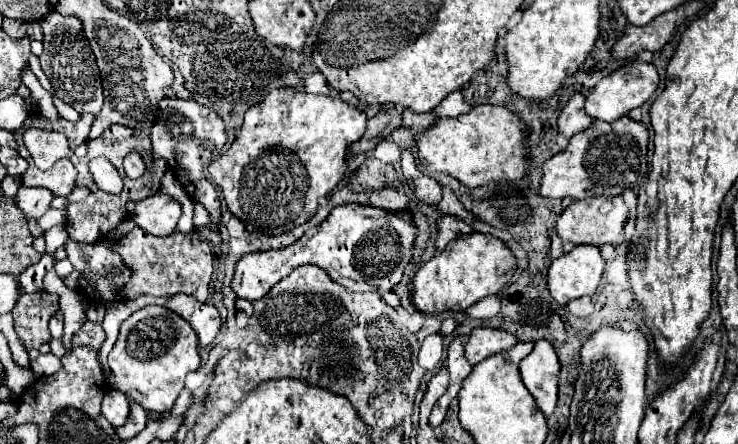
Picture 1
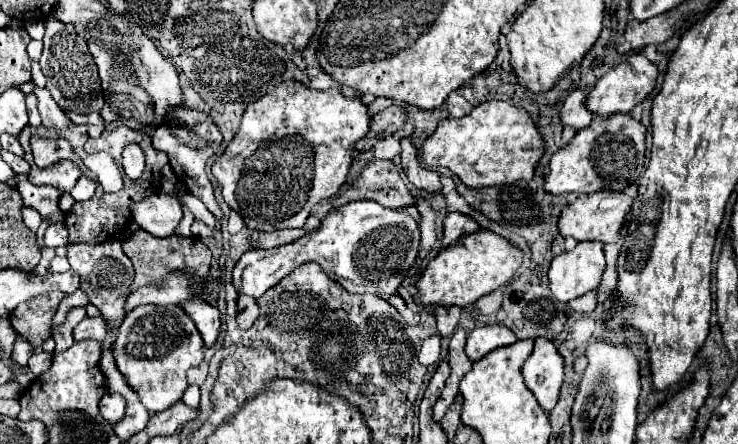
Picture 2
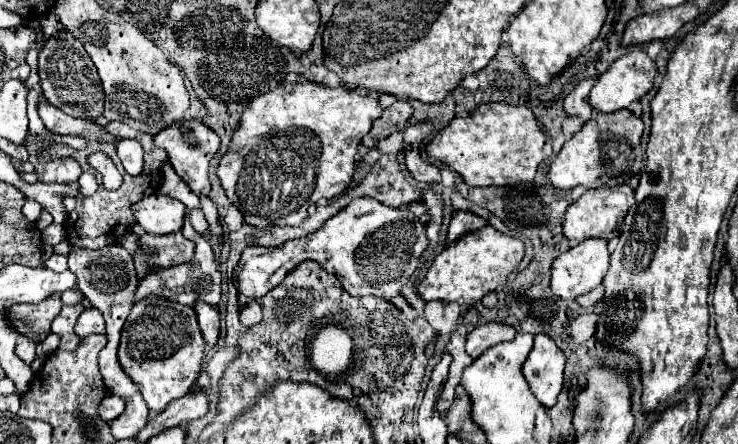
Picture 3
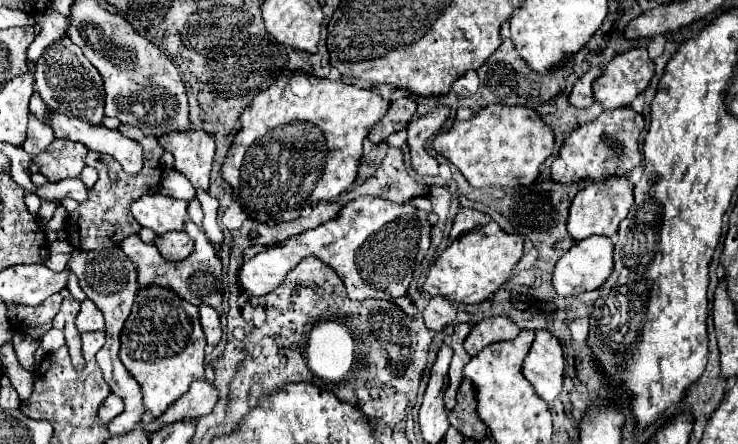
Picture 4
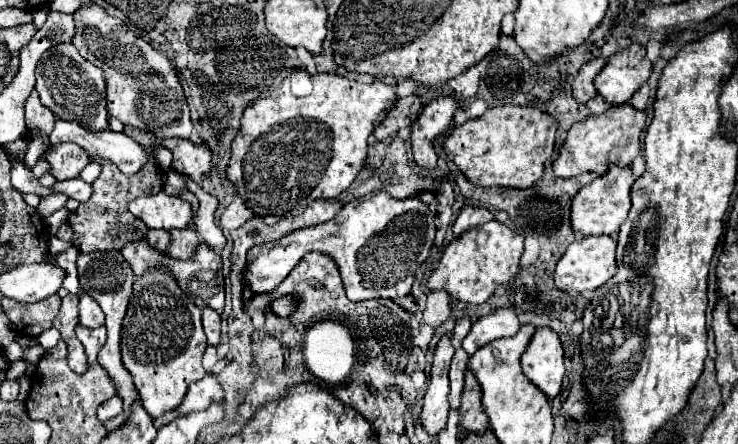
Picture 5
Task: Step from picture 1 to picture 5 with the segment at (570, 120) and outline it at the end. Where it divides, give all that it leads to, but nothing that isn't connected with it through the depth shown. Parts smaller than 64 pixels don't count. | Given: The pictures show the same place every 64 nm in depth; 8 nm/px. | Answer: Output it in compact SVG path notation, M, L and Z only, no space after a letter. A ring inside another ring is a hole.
M594 58L590 62L586 62L580 70L578 76L572 82L572 94L578 102L586 104L590 98L596 96L596 88L594 88L594 76L604 68L606 60L604 58Z

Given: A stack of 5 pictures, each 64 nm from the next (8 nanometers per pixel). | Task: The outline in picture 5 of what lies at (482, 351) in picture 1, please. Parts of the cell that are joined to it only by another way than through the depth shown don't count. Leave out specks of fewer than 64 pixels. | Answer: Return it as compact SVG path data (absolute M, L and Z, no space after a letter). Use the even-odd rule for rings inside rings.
M498 308L498 310L490 312L490 314L478 318L472 324L472 330L468 332L468 336L462 342L462 348L468 354L474 354L480 346L488 344L490 340L516 334L518 328L520 328L518 316L510 308Z

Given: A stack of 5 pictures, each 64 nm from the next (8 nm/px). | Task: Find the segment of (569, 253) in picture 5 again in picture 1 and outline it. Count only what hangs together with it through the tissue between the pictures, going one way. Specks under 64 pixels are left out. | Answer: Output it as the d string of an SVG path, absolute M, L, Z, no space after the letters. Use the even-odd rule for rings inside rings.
M580 244L572 252L552 260L548 270L548 290L552 298L566 306L574 298L592 296L604 272L604 258L598 246Z

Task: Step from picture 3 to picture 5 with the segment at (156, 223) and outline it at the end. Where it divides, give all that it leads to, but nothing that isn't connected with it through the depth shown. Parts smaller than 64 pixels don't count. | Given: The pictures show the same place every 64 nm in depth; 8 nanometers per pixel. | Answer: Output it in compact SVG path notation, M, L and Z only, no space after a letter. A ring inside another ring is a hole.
M166 192L136 198L130 204L130 212L136 214L136 218L140 218L148 228L162 228L162 230L184 228L192 220L190 202L176 196L168 196Z

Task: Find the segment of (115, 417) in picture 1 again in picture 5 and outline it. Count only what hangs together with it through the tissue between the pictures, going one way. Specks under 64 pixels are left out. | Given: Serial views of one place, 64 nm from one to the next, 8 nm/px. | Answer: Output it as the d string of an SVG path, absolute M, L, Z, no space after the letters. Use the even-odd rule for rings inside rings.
M112 396L98 406L98 420L102 420L102 422L110 420L110 418L118 416L120 412L122 412L122 400L120 400L120 396Z

